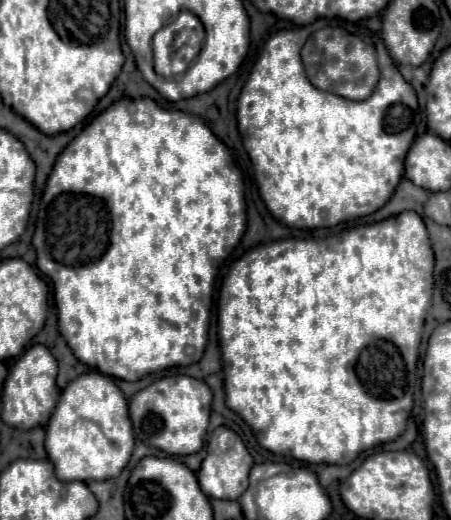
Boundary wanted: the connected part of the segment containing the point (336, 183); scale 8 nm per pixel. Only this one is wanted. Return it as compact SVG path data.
M304 29L300 31L278 31L276 35L272 35L268 39L268 43L264 45L264 51L260 55L260 59L256 61L248 81L244 83L242 87L242 93L238 97L238 131L240 131L240 137L244 141L244 149L248 151L250 155L250 161L254 165L254 175L256 175L256 183L258 183L258 191L260 191L260 197L262 201L266 203L268 211L284 225L288 227L296 227L296 229L320 229L320 227L334 227L338 223L344 223L344 221L352 221L352 219L358 219L358 217L364 217L364 215L370 215L374 211L378 211L394 193L396 185L400 183L402 179L402 173L404 173L404 159L406 159L406 153L416 137L416 127L414 127L414 111L418 107L418 99L416 99L416 93L414 89L404 81L404 77L394 69L392 77L382 77L378 81L378 87L376 91L372 93L370 99L366 101L348 101L344 97L338 97L338 95L332 95L332 93L326 93L326 91L320 91L316 89L308 77L306 77L306 71L302 67L302 61L300 61L300 49L302 45L306 43L310 33L306 33Z

